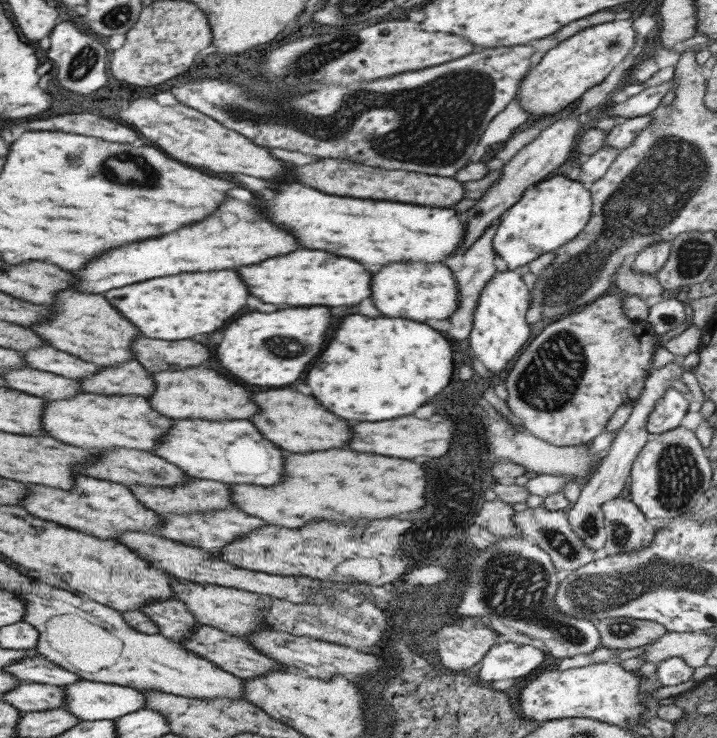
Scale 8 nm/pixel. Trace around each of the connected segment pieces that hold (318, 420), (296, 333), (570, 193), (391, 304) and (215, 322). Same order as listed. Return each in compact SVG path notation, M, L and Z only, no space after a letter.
M267 390L253 396L259 412L251 416L255 428L275 446L287 452L317 452L327 448L343 448L349 438L351 430L349 424L325 408L321 408L311 396L301 396L293 390Z
M323 306L313 308L285 308L269 314L247 312L223 330L223 338L215 350L215 362L231 376L253 386L285 386L295 382L311 360L323 350L327 330L331 326L331 310Z
M563 173L543 178L526 188L519 200L504 210L492 238L493 250L506 262L507 269L517 270L575 238L587 224L591 209L592 198L587 186L569 180Z
M405 262L387 264L371 276L371 300L375 308L389 318L405 318L418 323L425 320L445 320L458 306L456 280L442 262Z
M235 270L221 272L183 272L177 276L163 276L139 284L112 288L103 296L145 338L183 340L195 334L209 334L233 320L245 306L249 294Z

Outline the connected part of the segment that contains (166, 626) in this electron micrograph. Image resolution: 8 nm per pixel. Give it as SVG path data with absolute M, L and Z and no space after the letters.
M156 598L138 608L158 628L158 633L179 643L190 630L197 629L197 620L192 612L177 598Z

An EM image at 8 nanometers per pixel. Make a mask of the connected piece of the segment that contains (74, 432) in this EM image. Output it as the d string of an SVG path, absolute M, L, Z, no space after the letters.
M81 392L71 398L45 402L40 423L45 435L74 447L88 450L129 448L152 452L158 440L169 430L172 419L149 408L149 402L139 396Z

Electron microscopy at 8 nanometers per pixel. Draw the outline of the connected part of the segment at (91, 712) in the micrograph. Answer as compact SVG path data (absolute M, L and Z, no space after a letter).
M80 679L61 687L64 688L62 708L80 721L116 720L146 704L138 690L116 684Z

